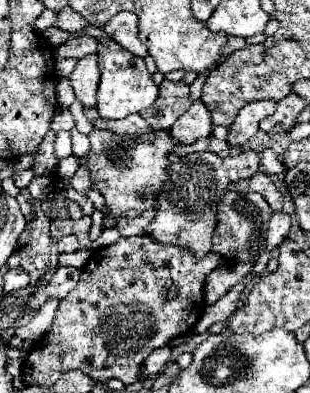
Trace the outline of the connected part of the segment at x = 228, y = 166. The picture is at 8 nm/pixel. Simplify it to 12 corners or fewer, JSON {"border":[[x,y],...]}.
{"border":[[257,151],[191,153],[147,233],[211,251],[217,203],[259,169]]}

